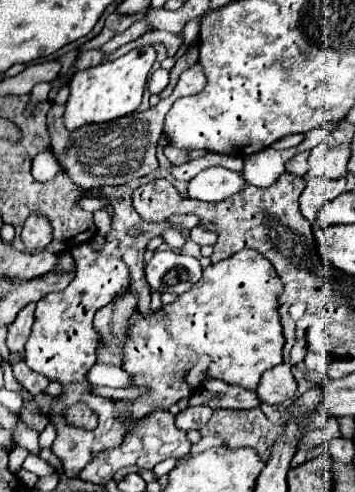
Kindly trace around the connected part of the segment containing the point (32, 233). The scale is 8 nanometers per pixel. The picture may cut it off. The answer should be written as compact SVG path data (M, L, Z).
M34 212L28 216L22 228L22 242L28 250L40 250L46 248L52 242L52 226L44 218L44 214Z

